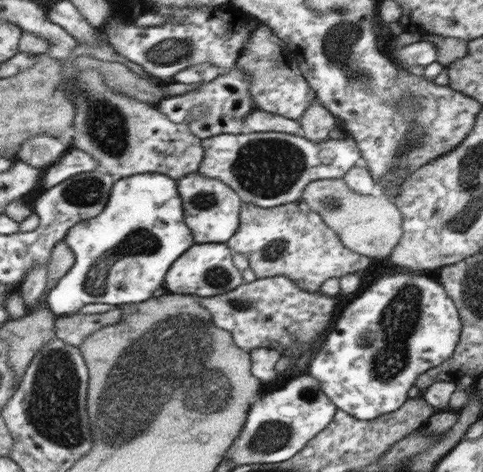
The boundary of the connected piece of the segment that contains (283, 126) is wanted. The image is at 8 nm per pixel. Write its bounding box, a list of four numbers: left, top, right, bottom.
[243,109,302,135]

